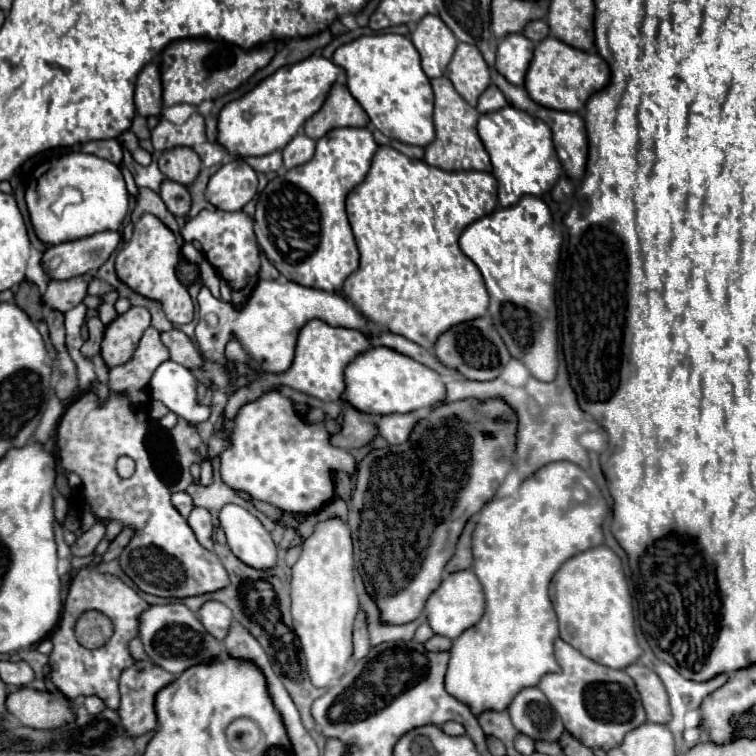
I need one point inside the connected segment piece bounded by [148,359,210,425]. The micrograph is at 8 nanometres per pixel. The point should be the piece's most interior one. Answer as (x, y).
(175, 385)

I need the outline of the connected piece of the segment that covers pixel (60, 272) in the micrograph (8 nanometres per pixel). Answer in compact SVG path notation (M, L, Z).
M100 231L84 239L52 245L42 255L42 269L48 279L70 279L96 271L118 247L122 231Z

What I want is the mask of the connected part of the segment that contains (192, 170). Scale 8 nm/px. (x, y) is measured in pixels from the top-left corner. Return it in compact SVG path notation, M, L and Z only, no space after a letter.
M176 147L176 149L164 151L158 157L158 167L166 175L166 179L172 179L180 185L192 185L200 175L202 161L192 149Z

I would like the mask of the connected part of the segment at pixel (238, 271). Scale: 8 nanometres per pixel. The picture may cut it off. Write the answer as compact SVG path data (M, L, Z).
M202 209L194 219L188 219L188 223L182 229L184 241L200 241L204 257L210 261L210 265L216 269L218 275L228 283L232 291L242 291L250 277L256 277L260 271L260 247L256 243L254 235L254 223L252 217L244 211L208 211Z

